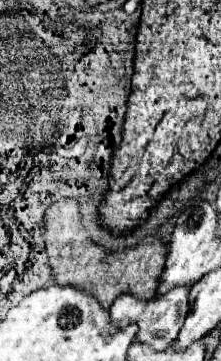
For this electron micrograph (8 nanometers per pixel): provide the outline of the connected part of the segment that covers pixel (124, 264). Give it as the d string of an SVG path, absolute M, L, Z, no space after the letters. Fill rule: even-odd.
M61 199L51 203L43 217L45 223L45 251L55 283L77 287L93 295L103 309L111 307L119 295L133 295L137 299L151 299L155 295L167 251L163 241L153 235L145 237L133 251L127 253L107 253L105 249L93 245L81 227L81 217L77 215L77 201Z

